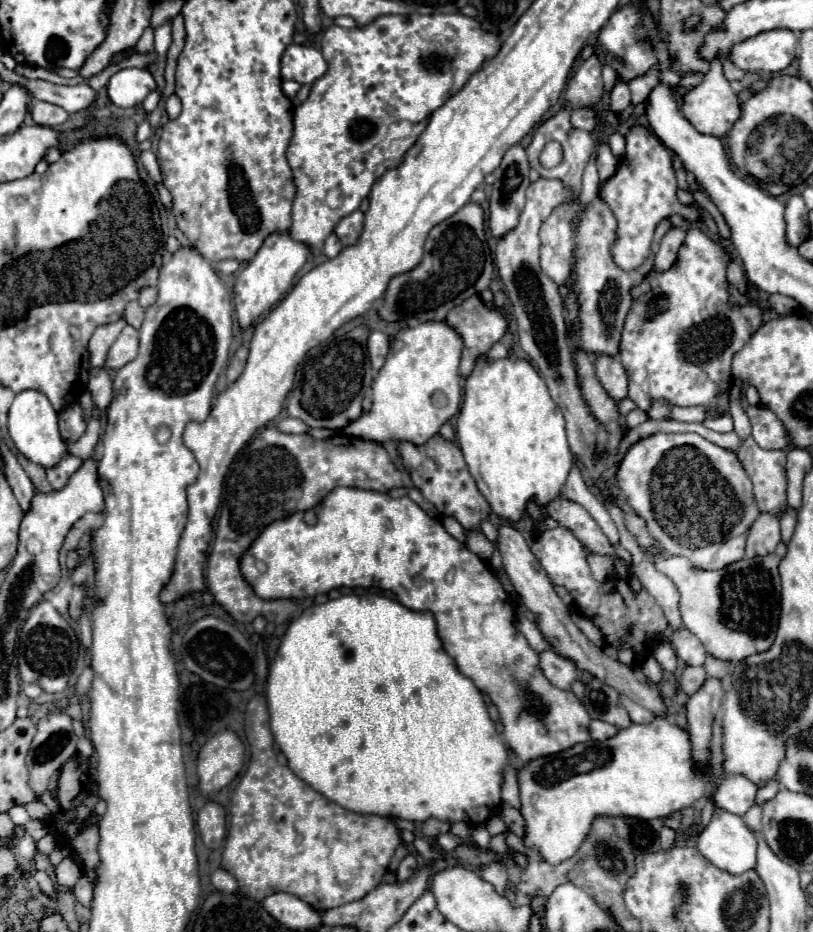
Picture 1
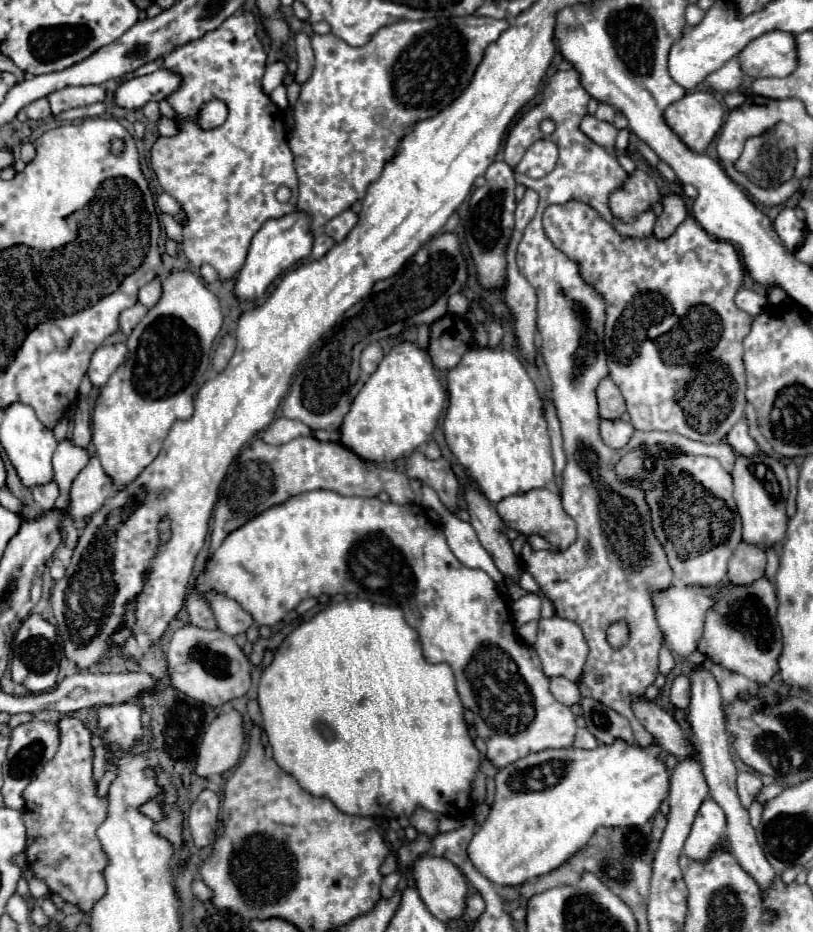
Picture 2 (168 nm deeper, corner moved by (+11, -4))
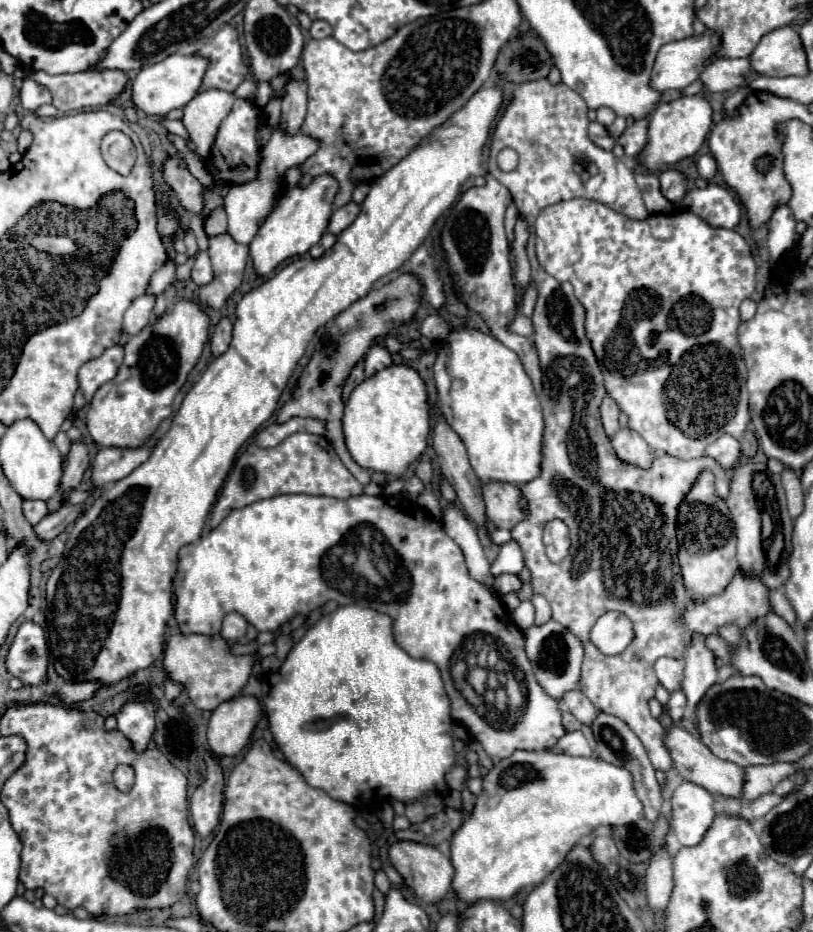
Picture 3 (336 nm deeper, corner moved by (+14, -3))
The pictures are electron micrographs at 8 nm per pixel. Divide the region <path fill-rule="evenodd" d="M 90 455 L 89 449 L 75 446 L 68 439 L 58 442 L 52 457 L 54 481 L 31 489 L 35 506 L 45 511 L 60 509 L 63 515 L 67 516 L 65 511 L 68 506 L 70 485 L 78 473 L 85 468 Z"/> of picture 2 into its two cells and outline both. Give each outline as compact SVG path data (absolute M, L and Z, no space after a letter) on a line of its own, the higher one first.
M68 439L58 442L57 449L52 457L52 465L54 481L60 489L60 495L55 501L54 507L63 511L65 516L67 516L65 511L68 506L70 485L78 476L78 473L85 468L90 455L89 449L75 446Z
M49 481L48 484L33 487L31 494L34 498L35 506L49 511L55 508L54 504L60 495L60 489L57 487L56 481Z

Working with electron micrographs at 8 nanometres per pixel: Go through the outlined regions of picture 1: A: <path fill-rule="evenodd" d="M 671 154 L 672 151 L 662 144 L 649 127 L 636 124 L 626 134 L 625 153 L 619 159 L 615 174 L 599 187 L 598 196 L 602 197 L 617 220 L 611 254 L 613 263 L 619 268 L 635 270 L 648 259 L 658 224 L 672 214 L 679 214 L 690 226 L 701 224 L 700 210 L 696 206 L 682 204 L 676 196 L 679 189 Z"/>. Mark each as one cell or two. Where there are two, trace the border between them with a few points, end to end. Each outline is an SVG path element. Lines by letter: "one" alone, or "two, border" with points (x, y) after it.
A: one

